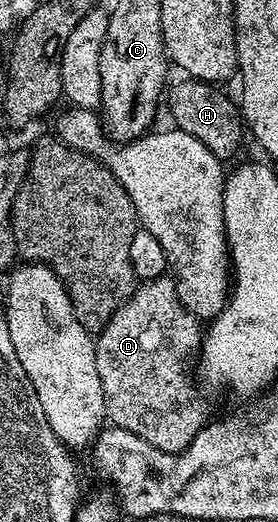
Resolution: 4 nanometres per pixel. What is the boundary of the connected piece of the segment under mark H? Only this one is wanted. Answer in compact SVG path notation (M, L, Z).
M183 80L176 87L169 89L166 94L166 110L172 113L175 129L189 133L195 140L200 140L221 160L235 152L246 138L246 123L242 117L242 111L235 101L232 102L223 94L219 85L211 82L198 82L195 80Z

